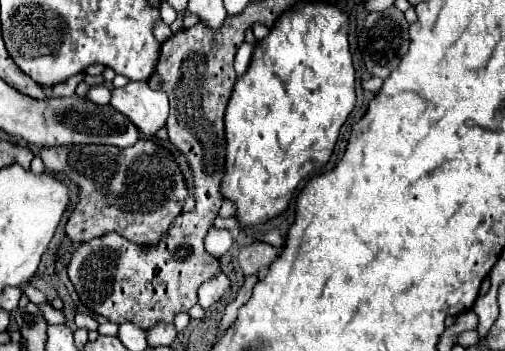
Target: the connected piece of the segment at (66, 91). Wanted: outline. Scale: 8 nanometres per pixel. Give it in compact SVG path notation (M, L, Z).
M77 74L77 76L71 76L71 78L67 78L65 82L61 82L61 84L55 84L53 86L53 96L73 96L75 94L75 86L83 80L83 76L85 74Z

